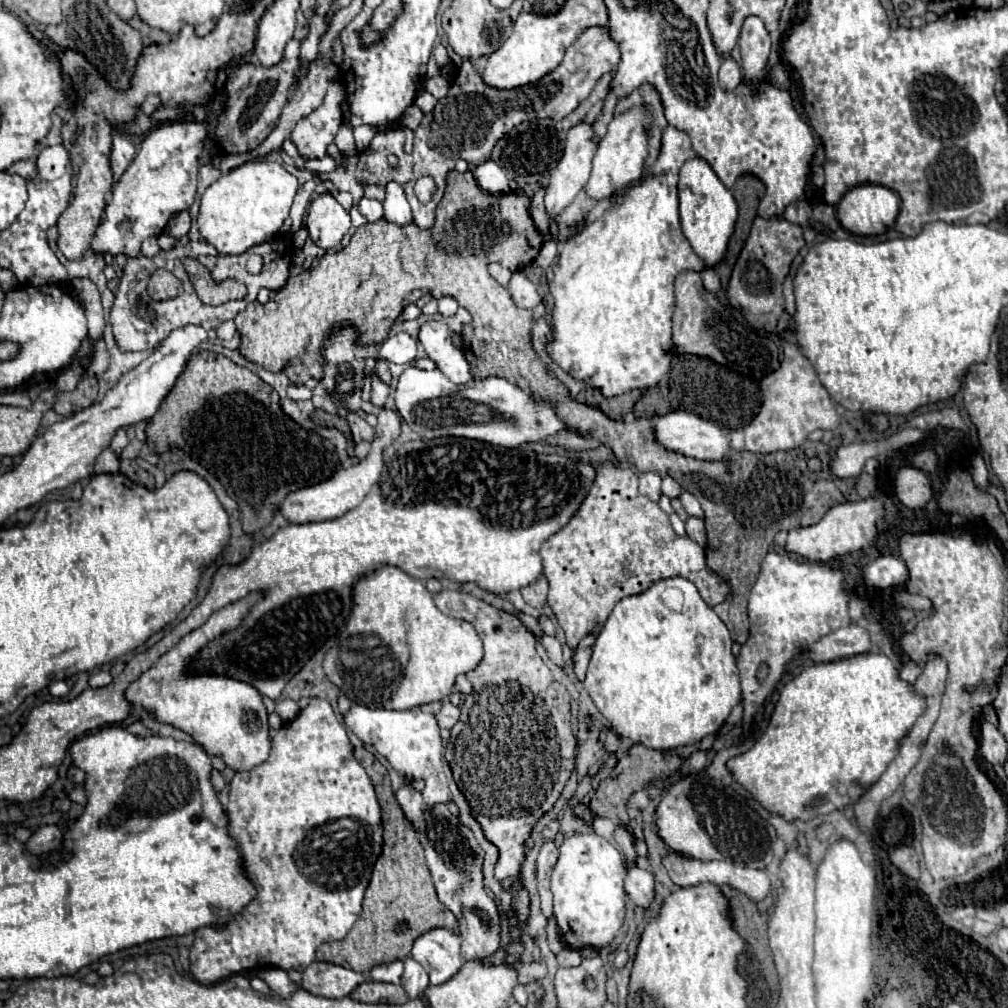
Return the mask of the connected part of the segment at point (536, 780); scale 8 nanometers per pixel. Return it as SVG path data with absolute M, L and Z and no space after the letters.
M442 589L432 597L442 613L472 623L484 641L484 659L474 671L466 675L474 687L474 693L466 697L460 705L462 715L458 723L452 727L446 759L452 767L456 783L460 785L462 793L472 805L472 815L482 825L486 839L490 839L500 849L496 877L508 885L512 877L520 871L526 837L530 835L540 815L554 807L574 769L576 737L572 733L570 723L570 693L566 691L566 687L552 679L550 669L536 653L534 633L528 631L516 615L504 615L504 611L484 601L478 601L476 597L464 591Z

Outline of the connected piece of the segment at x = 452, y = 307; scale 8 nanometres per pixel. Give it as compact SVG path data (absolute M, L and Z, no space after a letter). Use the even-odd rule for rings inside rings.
M442 297L442 299L438 299L438 311L440 311L440 313L444 313L444 317L454 315L454 313L456 313L456 309L458 309L456 299L452 299L452 297Z

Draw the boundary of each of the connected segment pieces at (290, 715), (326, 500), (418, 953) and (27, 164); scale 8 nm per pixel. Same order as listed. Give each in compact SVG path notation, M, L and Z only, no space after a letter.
M278 699L276 701L276 713L280 715L280 719L284 723L294 719L298 715L298 711L300 711L300 707L298 707L298 703L294 699Z
M382 409L378 413L378 425L376 425L378 437L371 442L371 450L368 457L348 469L338 469L328 481L322 481L318 485L312 487L304 487L298 489L290 495L286 495L286 499L280 505L280 513L290 521L290 523L314 523L314 521L328 521L328 519L338 519L342 517L346 511L354 509L364 497L366 493L372 489L372 485L378 481L380 471L382 471L382 451L394 443L400 435L400 415L388 409Z
M436 927L426 931L414 941L412 957L422 967L426 967L430 983L440 985L446 983L450 977L454 977L464 965L460 945L462 937L458 933L446 927Z
M26 159L26 161L16 161L12 167L8 167L6 169L8 173L16 173L16 175L20 175L20 177L24 177L24 179L32 179L34 175L36 175L36 163L34 161L30 161L30 159Z

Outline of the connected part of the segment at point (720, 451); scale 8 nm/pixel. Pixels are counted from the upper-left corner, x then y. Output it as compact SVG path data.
M672 411L672 413L666 413L664 417L660 417L656 421L656 435L658 435L658 443L662 443L666 449L678 451L678 453L682 453L686 457L694 457L694 459L722 461L730 453L730 439L728 439L726 431L718 423L706 421L688 411Z

